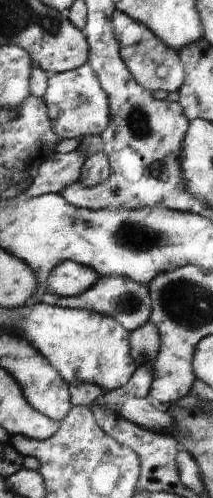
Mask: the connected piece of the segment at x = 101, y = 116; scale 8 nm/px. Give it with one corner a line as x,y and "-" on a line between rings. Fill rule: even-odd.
90,64
74,71
52,75
44,99
50,108
50,117
55,123
55,130
59,131
63,139
81,135
102,136
112,123
111,101
98,79
98,73

